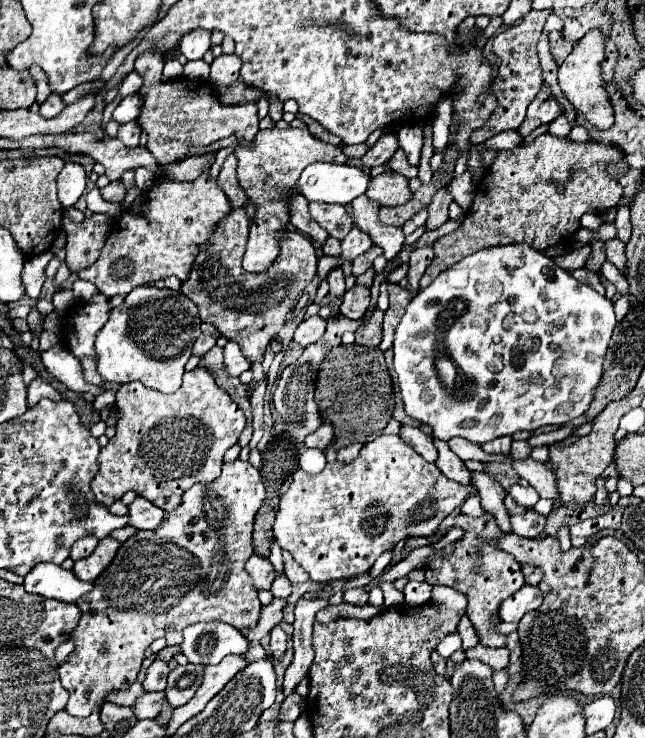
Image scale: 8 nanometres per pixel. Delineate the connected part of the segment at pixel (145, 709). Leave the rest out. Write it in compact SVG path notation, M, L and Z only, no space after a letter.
M145 692L135 700L131 706L131 712L135 712L137 718L155 718L161 710L161 702L165 700L165 692Z

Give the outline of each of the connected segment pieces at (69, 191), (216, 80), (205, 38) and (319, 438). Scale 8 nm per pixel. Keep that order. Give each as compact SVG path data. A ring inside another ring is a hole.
M67 162L65 168L61 170L61 174L57 176L59 202L63 204L63 208L73 206L81 198L81 194L85 192L85 182L87 182L85 168L81 164Z
M223 54L211 62L209 82L215 86L229 86L239 78L239 68L241 68L241 60L235 54L229 56Z
M193 30L183 36L179 42L181 54L185 54L187 60L201 60L203 54L211 48L211 34L205 30Z
M321 424L313 434L309 434L305 438L305 446L307 448L319 448L319 450L325 450L325 446L329 444L329 440L333 438L333 428L331 424Z

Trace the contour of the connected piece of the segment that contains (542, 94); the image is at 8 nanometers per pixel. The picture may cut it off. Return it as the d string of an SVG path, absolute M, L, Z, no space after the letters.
M541 88L539 94L535 96L535 100L529 104L527 116L517 132L521 136L527 136L541 124L549 124L551 120L555 120L561 114L563 114L563 108L557 104L557 100L551 96L551 92L547 88Z

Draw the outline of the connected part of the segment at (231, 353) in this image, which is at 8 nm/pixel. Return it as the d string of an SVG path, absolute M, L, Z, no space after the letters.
M227 342L227 346L223 348L223 354L225 354L225 360L223 360L223 366L225 366L225 372L229 376L239 376L243 370L249 370L249 362L243 358L239 346L235 342Z

